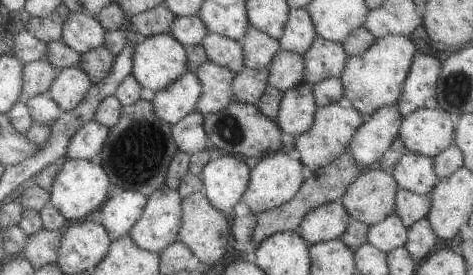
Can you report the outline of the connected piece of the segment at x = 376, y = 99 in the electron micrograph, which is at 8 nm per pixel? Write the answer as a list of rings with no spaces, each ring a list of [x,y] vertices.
[[[386,35],[376,38],[361,55],[347,57],[339,76],[343,87],[341,97],[348,99],[350,107],[364,118],[378,111],[380,107],[395,105],[415,51],[416,47],[408,36]]]

